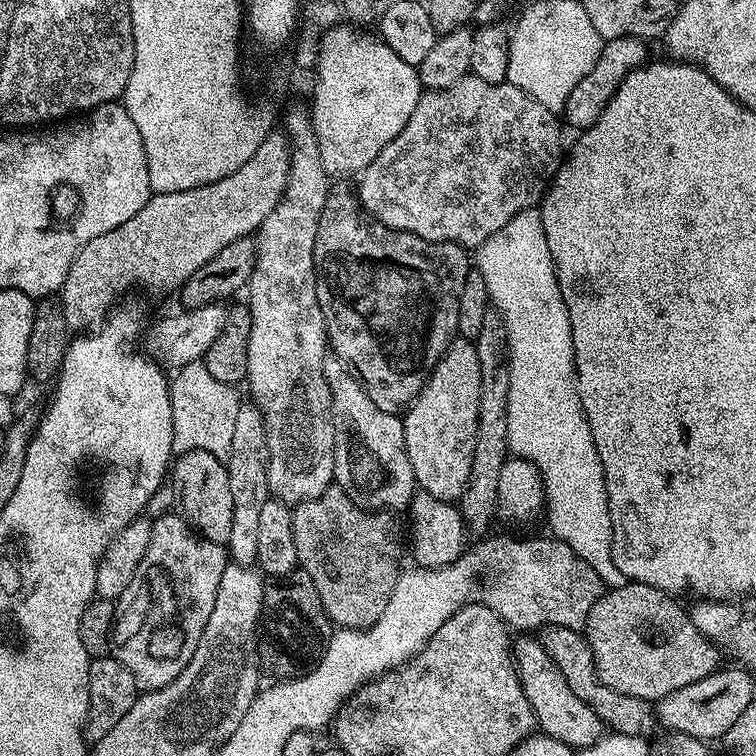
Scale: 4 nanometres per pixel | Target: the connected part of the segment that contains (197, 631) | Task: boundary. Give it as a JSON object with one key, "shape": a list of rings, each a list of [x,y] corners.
{"shape":[[[175,515],[160,516],[151,521],[152,537],[146,546],[146,554],[142,554],[142,562],[138,562],[126,590],[120,596],[112,625],[111,651],[116,660],[130,670],[137,689],[146,692],[174,682],[174,678],[186,670],[186,662],[190,662],[202,638],[202,630],[206,630],[206,622],[210,622],[210,613],[214,611],[214,598],[218,594],[222,570],[226,570],[230,563],[225,545],[210,542],[195,531],[183,515]]]}

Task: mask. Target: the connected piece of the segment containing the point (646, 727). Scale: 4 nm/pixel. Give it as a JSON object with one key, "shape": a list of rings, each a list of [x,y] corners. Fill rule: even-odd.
{"shape":[[[548,626],[539,633],[538,639],[546,654],[550,654],[550,658],[554,658],[554,662],[562,670],[566,686],[570,686],[570,690],[574,690],[574,694],[578,694],[578,698],[582,698],[582,702],[586,702],[586,706],[590,706],[590,710],[594,710],[594,714],[598,714],[598,718],[604,721],[613,733],[621,736],[644,736],[652,727],[657,727],[658,721],[649,701],[618,694],[618,690],[610,690],[610,686],[600,681],[583,631],[566,626]]]}

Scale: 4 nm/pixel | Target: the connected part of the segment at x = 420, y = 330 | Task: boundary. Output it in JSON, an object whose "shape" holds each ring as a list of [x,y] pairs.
{"shape":[[[340,188],[337,192],[336,189],[329,191],[328,201],[320,215],[320,229],[316,235],[316,241],[314,242],[314,266],[316,267],[316,293],[318,294],[318,306],[324,315],[324,324],[328,327],[328,343],[331,351],[333,353],[336,351],[336,356],[340,359],[337,361],[343,362],[349,369],[351,369],[356,379],[360,381],[361,386],[366,390],[366,394],[370,398],[370,402],[374,402],[374,406],[378,406],[378,410],[386,410],[387,412],[394,412],[397,414],[403,413],[405,409],[407,409],[408,405],[411,404],[413,398],[422,391],[424,384],[428,380],[428,375],[432,373],[433,366],[444,357],[444,351],[448,349],[449,344],[451,344],[453,340],[457,339],[458,333],[456,331],[456,327],[458,326],[458,298],[462,298],[462,285],[466,282],[466,274],[470,271],[469,253],[461,244],[451,244],[449,240],[434,242],[433,240],[427,240],[426,238],[418,238],[409,232],[400,232],[397,228],[387,228],[382,221],[377,220],[374,216],[369,216],[368,213],[360,207],[360,201],[355,191],[347,192],[346,189]]]}

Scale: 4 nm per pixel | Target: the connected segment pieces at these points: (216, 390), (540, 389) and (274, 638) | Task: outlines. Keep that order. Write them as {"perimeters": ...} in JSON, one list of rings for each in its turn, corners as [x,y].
{"perimeters":[[[[203,361],[188,363],[177,369],[169,381],[172,410],[172,444],[177,453],[206,450],[220,459],[227,459],[234,438],[235,419],[242,403],[231,384],[214,378]]],[[[530,207],[514,214],[514,218],[510,218],[510,222],[506,222],[506,226],[502,226],[493,236],[486,238],[486,242],[481,244],[475,253],[474,268],[475,271],[482,274],[482,278],[486,278],[486,290],[491,307],[502,318],[502,322],[506,326],[508,373],[510,374],[510,394],[506,402],[506,434],[508,435],[508,447],[511,455],[528,460],[540,471],[541,478],[544,480],[546,519],[548,518],[548,524],[552,527],[551,535],[557,540],[566,542],[566,546],[570,546],[570,550],[574,550],[574,554],[578,554],[578,558],[582,558],[582,562],[586,562],[586,566],[594,569],[594,574],[598,574],[598,578],[602,578],[605,589],[620,588],[629,581],[626,574],[622,574],[622,570],[618,570],[612,557],[612,527],[608,513],[604,467],[602,466],[602,458],[598,458],[598,446],[594,446],[594,434],[590,430],[590,422],[586,422],[586,414],[582,410],[582,402],[576,385],[576,359],[574,358],[574,338],[570,330],[570,314],[566,310],[566,302],[562,302],[562,290],[558,286],[554,262],[550,258],[550,246],[546,246],[546,230],[542,230],[539,211],[535,207]]],[[[297,570],[265,583],[260,611],[258,655],[261,669],[267,675],[269,672],[276,676],[272,678],[277,681],[295,680],[305,672],[312,671],[324,657],[333,631],[334,625],[322,606],[322,598],[318,598],[318,590],[314,590],[310,574]]]]}

